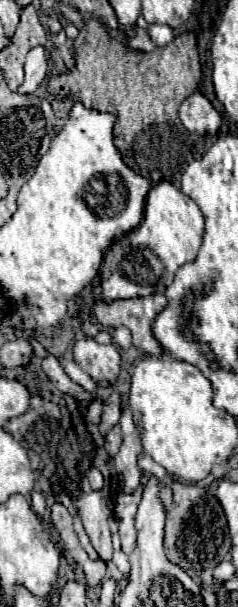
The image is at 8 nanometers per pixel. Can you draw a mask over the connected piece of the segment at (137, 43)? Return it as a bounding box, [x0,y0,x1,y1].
[127,28,155,52]

